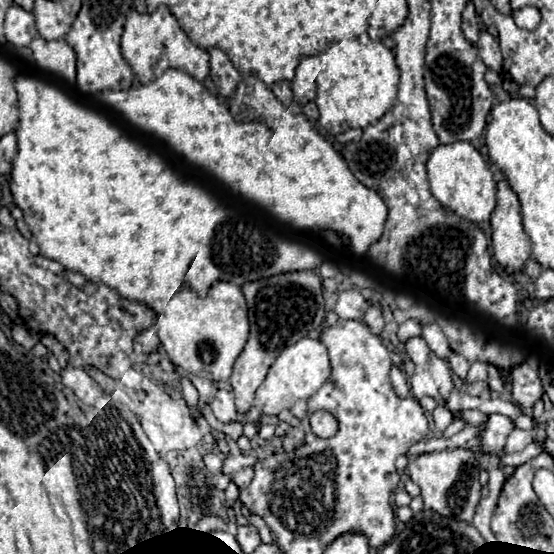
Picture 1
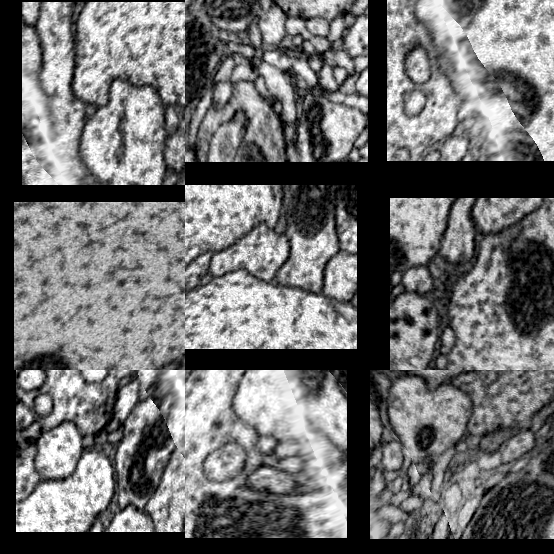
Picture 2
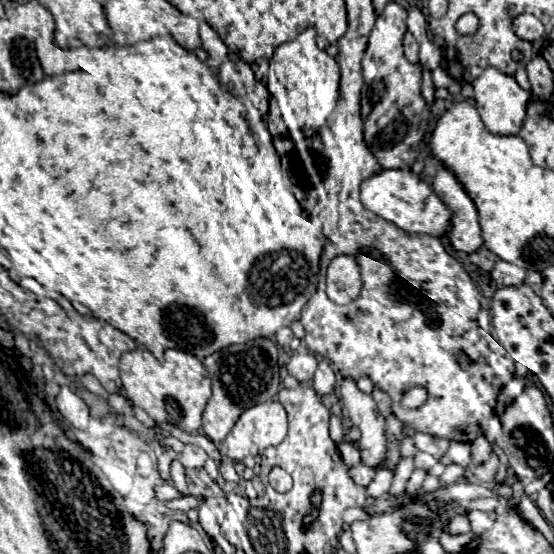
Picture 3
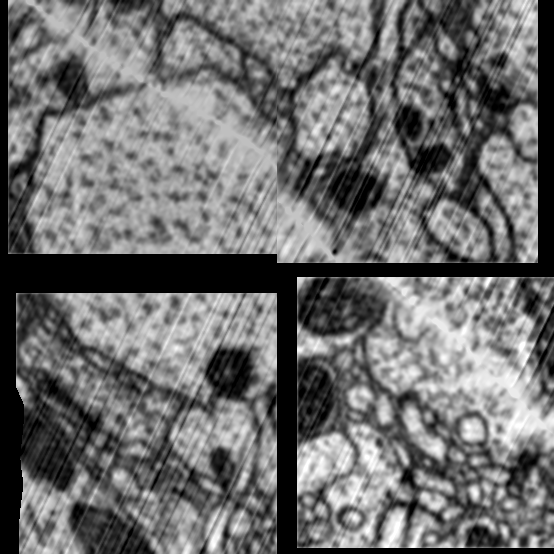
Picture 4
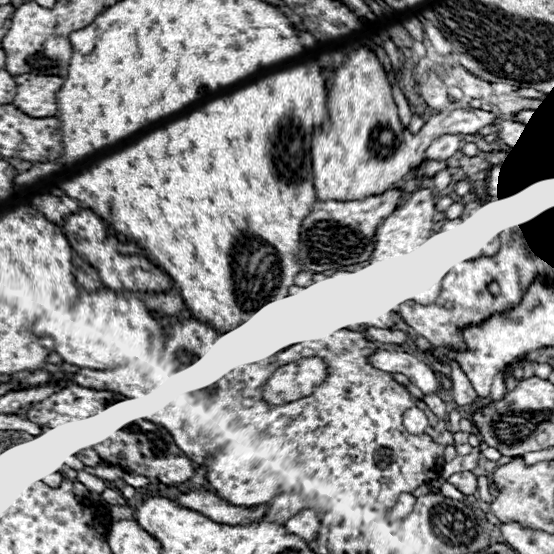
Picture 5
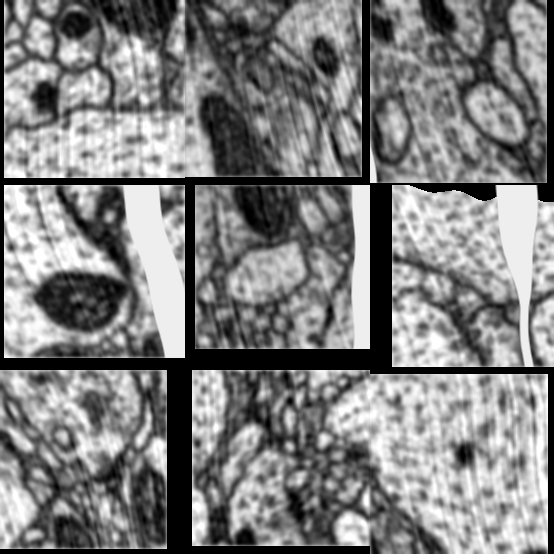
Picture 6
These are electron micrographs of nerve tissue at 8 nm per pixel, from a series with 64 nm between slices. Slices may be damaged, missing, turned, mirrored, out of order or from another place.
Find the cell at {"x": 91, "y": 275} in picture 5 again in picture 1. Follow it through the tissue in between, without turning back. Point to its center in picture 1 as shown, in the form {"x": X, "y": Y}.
{"x": 282, "y": 90}

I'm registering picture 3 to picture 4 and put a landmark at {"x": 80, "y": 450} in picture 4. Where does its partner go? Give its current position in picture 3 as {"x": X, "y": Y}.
{"x": 30, "y": 374}

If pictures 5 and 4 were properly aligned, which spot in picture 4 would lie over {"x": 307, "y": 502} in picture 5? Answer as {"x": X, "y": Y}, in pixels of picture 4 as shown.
{"x": 543, "y": 301}

